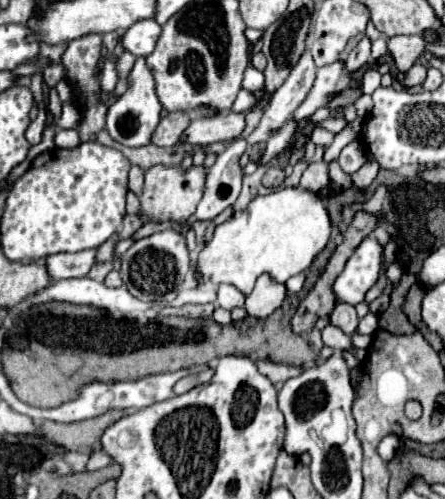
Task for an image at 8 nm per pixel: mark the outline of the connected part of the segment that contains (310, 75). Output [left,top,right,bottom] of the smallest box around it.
[247,50,317,142]

